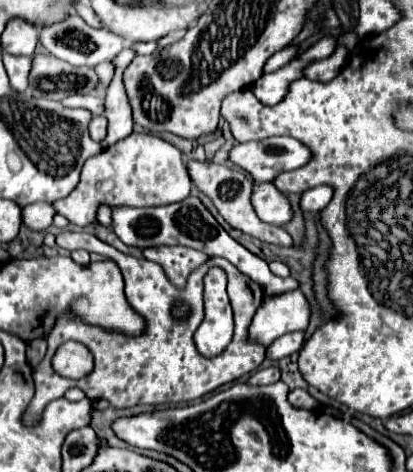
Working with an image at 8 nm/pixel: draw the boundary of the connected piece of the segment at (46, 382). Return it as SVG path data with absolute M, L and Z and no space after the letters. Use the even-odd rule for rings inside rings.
M61 231L57 235L57 245L75 251L75 249L87 249L93 253L101 253L105 257L111 257L117 261L123 279L125 279L125 297L127 303L139 311L139 315L145 319L145 333L137 337L123 335L119 331L105 331L103 327L93 327L77 319L75 315L59 315L53 331L47 337L49 349L45 359L35 367L35 397L31 399L23 421L25 425L37 425L41 419L41 413L45 405L53 399L63 397L63 393L71 387L79 387L87 399L107 399L117 409L135 407L139 403L143 405L163 405L163 403L185 403L199 399L217 387L231 383L251 371L255 371L263 363L265 349L257 347L253 343L247 343L247 327L253 319L257 307L261 305L261 285L253 283L249 277L241 275L237 267L233 267L227 259L209 259L205 265L201 265L197 271L193 271L187 277L185 287L175 287L161 265L149 261L149 259L137 259L131 255L123 255L115 251L111 245L103 243L91 233L71 233ZM211 267L221 267L227 273L227 293L233 307L233 319L235 319L235 335L233 341L225 347L223 353L217 357L203 357L193 341L193 335L197 327L203 321L203 277ZM175 301L185 301L191 307L191 317L185 321L175 321L171 315L171 307ZM65 341L79 341L83 343L95 357L95 369L91 375L87 375L81 381L71 381L61 375L57 375L51 367L51 357L57 351L57 347Z

